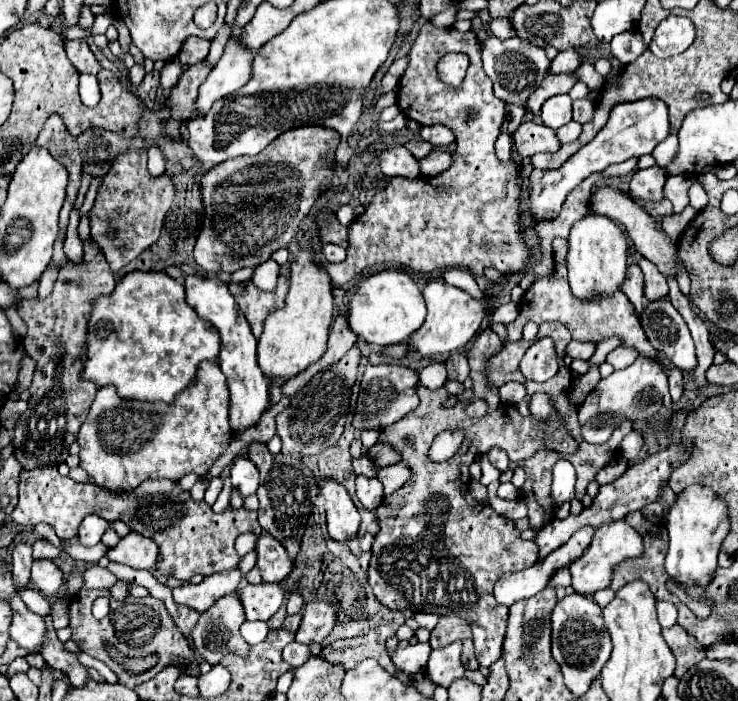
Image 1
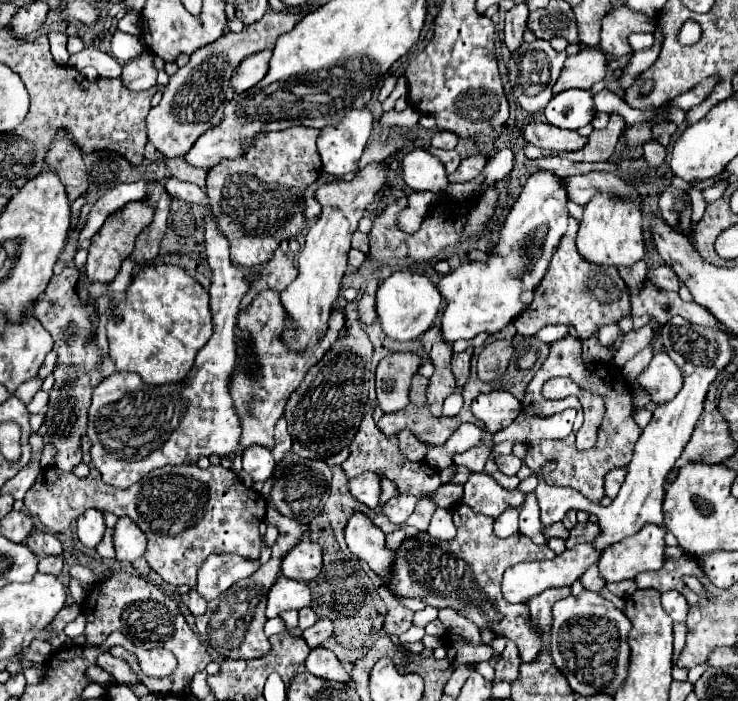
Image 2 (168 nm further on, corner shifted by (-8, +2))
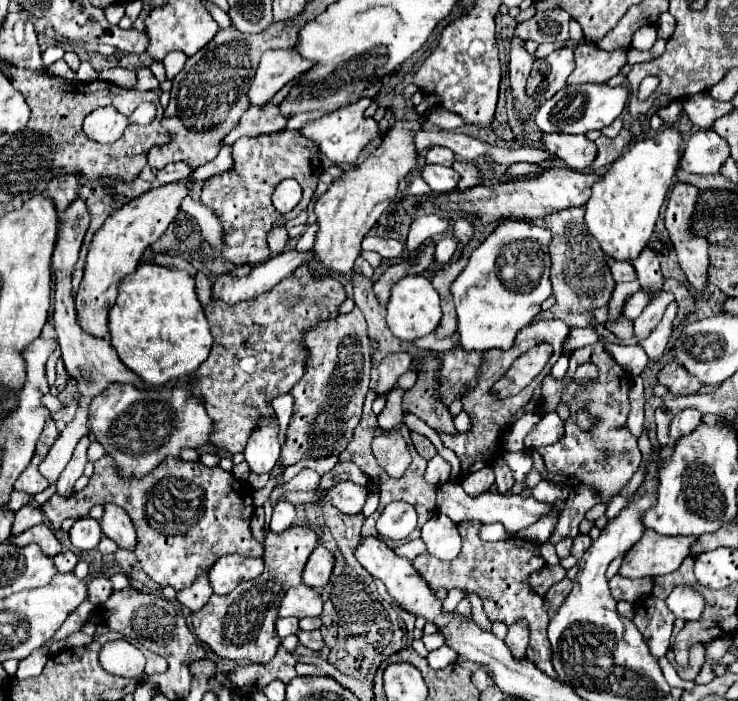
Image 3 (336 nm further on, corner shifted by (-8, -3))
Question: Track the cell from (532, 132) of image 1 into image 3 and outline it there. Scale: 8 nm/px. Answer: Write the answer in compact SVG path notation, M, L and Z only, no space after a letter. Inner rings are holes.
M542 133L544 149L556 153L572 169L586 169L596 157L596 145L584 135L546 135Z

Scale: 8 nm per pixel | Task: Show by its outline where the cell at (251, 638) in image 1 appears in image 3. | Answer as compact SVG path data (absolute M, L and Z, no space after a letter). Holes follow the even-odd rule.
M286 617L286 619L278 619L276 621L276 635L280 639L284 639L290 633L298 633L298 619L296 617Z

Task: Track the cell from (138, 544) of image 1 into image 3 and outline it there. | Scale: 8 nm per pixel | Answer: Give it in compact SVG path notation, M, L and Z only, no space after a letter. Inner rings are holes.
M106 505L100 527L102 527L102 533L106 537L110 537L120 549L134 551L134 547L136 547L136 529L134 529L130 517L126 515L126 511L122 507Z

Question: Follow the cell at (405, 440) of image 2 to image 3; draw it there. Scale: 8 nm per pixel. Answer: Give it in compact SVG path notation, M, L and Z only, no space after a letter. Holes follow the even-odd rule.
M412 433L410 435L412 437L412 443L414 443L414 447L416 447L416 451L418 451L418 455L420 457L424 457L426 461L430 461L434 455L436 455L436 451L434 451L434 445L424 437L424 435L418 435L418 433Z

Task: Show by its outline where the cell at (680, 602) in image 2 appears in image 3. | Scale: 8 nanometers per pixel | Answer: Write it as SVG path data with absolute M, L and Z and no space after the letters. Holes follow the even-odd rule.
M676 587L672 595L666 599L666 605L674 613L674 617L684 619L684 621L700 619L704 611L702 595L698 591L692 591L690 587Z

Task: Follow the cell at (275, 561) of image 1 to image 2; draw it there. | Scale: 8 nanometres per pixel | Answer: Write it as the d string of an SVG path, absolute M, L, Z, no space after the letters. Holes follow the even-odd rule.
M302 540L282 560L282 574L292 580L310 582L318 576L320 568L322 568L322 546L310 540Z

